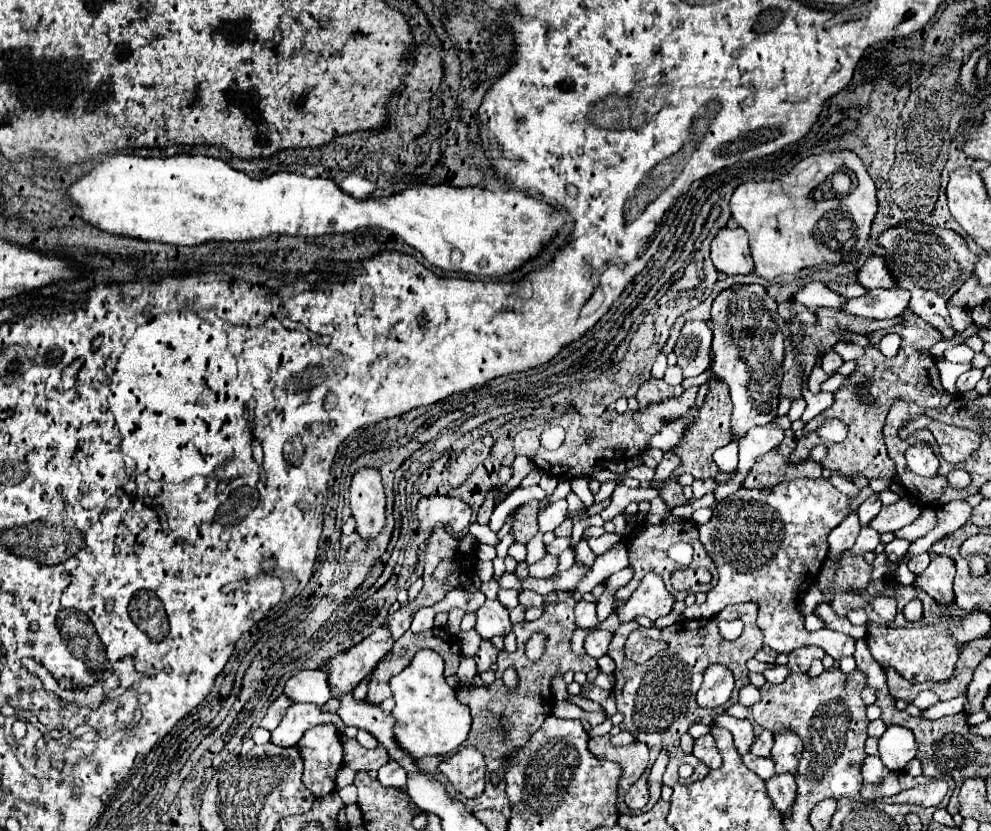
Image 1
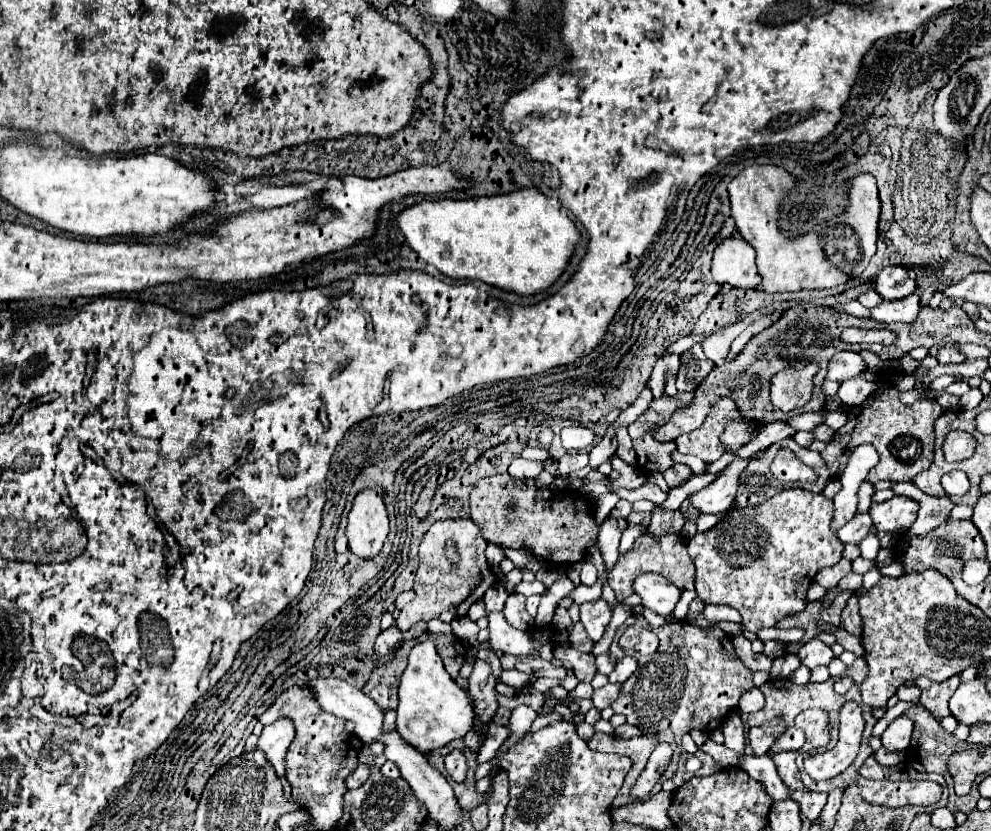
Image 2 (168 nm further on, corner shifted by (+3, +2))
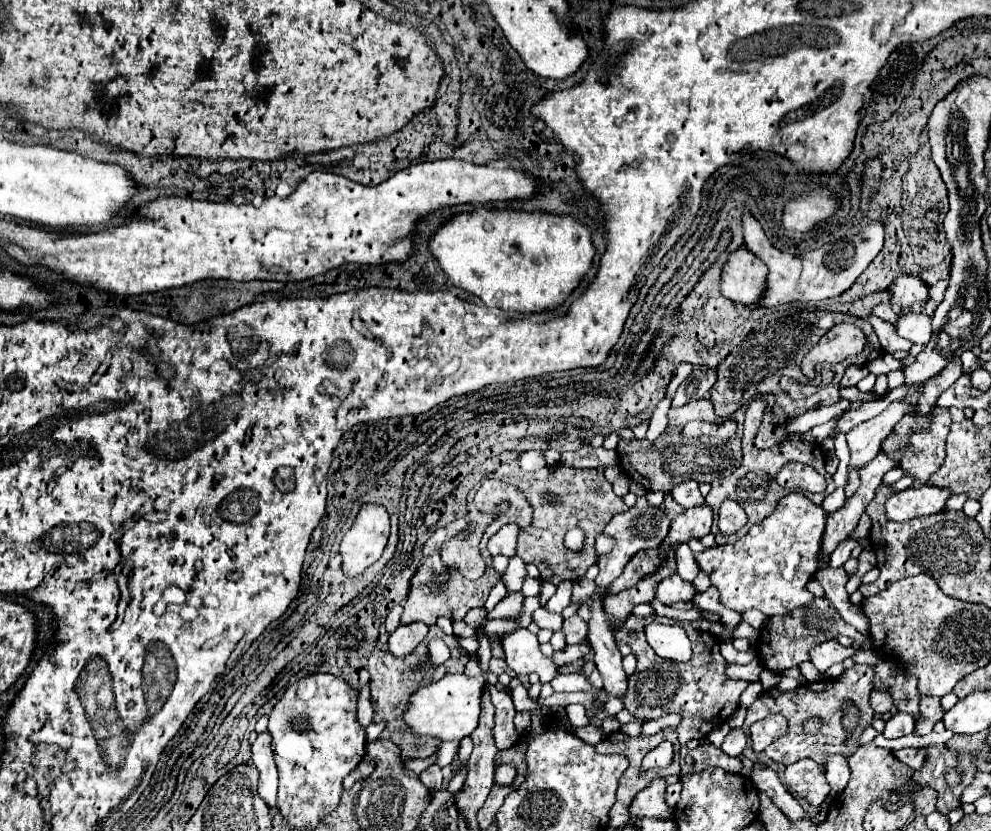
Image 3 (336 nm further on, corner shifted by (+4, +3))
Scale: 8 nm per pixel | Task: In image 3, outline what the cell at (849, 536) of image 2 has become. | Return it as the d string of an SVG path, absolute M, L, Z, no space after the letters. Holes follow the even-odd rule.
M845 537L839 545L837 545L837 549L831 553L831 567L839 567L839 565L843 565L849 557L851 557L851 551L855 549L859 545L859 539L857 537Z

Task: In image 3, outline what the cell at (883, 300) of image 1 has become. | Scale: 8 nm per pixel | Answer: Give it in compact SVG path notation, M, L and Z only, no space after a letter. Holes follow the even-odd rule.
M899 313L897 315L897 331L901 337L909 339L911 343L929 343L932 336L931 319L923 313Z

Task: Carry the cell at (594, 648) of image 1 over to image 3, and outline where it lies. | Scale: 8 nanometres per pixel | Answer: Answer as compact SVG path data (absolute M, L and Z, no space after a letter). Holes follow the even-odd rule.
M573 615L563 621L563 633L567 643L583 643L587 639L587 623L581 617Z

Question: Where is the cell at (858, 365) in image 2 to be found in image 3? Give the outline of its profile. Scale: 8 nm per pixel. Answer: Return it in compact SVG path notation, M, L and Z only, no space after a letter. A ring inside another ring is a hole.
M849 365L843 379L841 379L841 385L857 385L865 375L869 375L867 367L865 365Z

